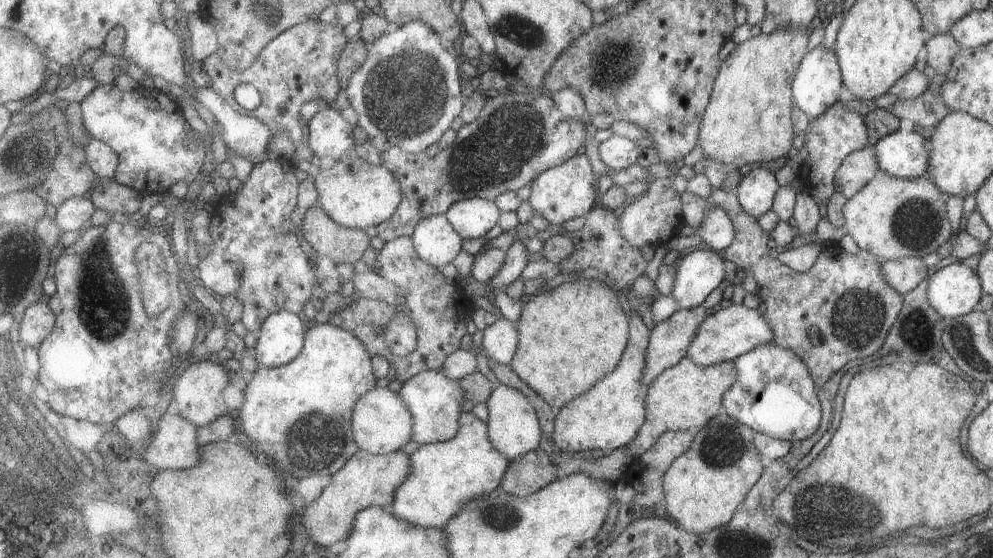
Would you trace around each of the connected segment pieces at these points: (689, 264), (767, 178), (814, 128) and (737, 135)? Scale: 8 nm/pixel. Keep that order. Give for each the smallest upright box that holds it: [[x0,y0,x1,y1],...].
[[670,247,725,309],[737,168,779,218],[799,101,868,204],[698,20,817,168]]

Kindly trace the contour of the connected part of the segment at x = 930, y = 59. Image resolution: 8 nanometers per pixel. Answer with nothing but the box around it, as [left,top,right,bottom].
[922,33,961,74]

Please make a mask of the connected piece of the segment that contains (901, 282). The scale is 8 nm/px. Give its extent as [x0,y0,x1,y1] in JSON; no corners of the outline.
[880,257,927,294]

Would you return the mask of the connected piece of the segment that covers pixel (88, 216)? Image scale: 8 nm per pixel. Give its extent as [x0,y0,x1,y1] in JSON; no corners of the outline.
[56,196,98,232]

